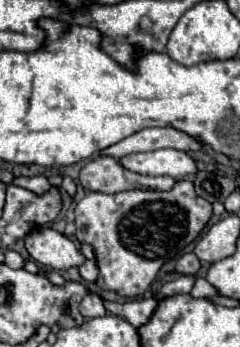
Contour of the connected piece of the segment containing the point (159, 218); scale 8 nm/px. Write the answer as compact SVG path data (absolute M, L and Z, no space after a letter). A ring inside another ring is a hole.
M180 180L168 192L130 190L118 194L88 192L76 206L76 238L92 246L100 276L96 284L102 290L114 290L120 296L142 296L158 270L170 258L176 258L208 224L212 204L196 196L194 184Z

